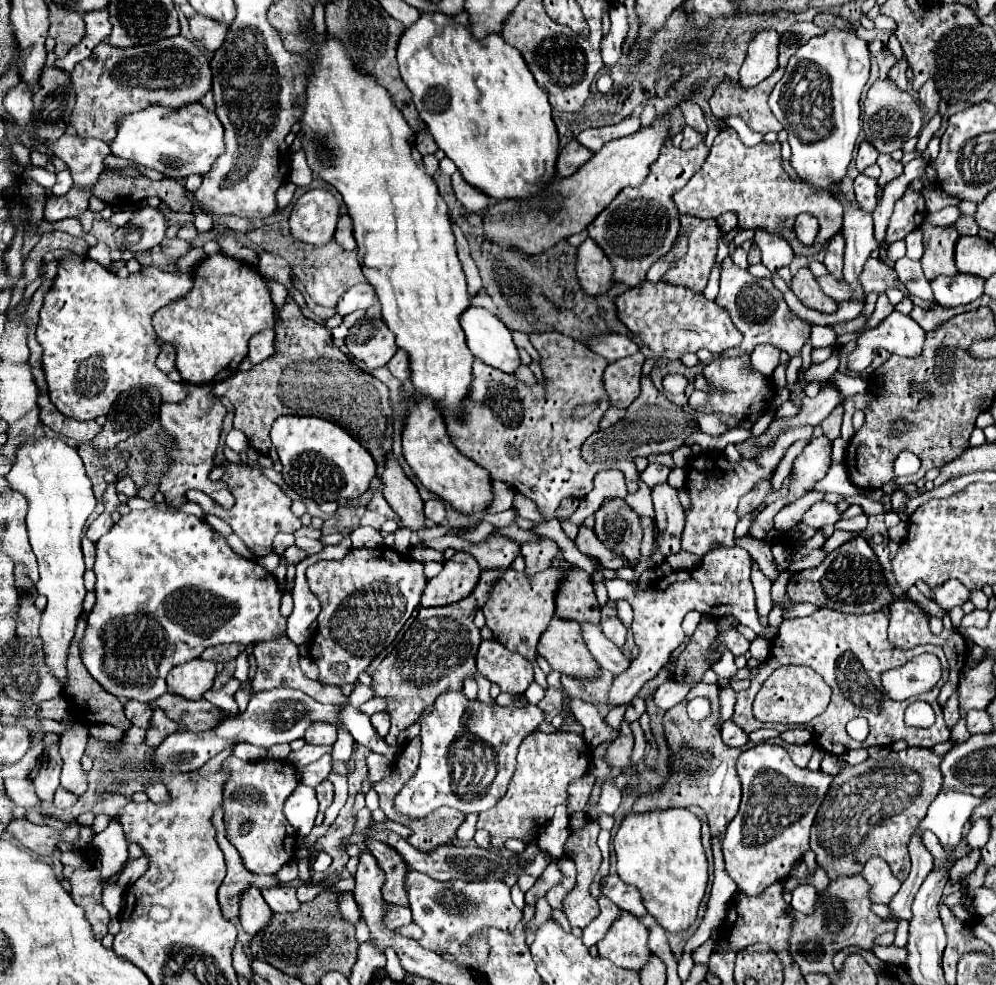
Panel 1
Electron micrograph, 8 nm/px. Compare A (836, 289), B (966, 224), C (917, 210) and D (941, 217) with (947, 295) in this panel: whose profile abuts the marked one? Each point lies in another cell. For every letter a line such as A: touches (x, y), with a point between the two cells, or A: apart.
A: apart
B: apart
C: apart
D: apart

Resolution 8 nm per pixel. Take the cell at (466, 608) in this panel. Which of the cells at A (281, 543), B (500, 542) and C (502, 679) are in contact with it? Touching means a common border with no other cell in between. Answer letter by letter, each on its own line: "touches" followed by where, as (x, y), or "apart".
A: apart
B: touches (492, 568)
C: touches (476, 656)

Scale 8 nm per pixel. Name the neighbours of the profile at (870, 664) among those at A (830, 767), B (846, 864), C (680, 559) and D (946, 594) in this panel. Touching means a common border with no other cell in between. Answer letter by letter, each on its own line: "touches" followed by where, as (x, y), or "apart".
A: touches (833, 754)
B: touches (920, 746)
C: apart
D: apart

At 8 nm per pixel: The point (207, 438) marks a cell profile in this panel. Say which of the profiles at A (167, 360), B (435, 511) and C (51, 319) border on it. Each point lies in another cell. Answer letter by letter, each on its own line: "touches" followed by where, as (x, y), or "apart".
A: apart
B: apart
C: touches (183, 399)

